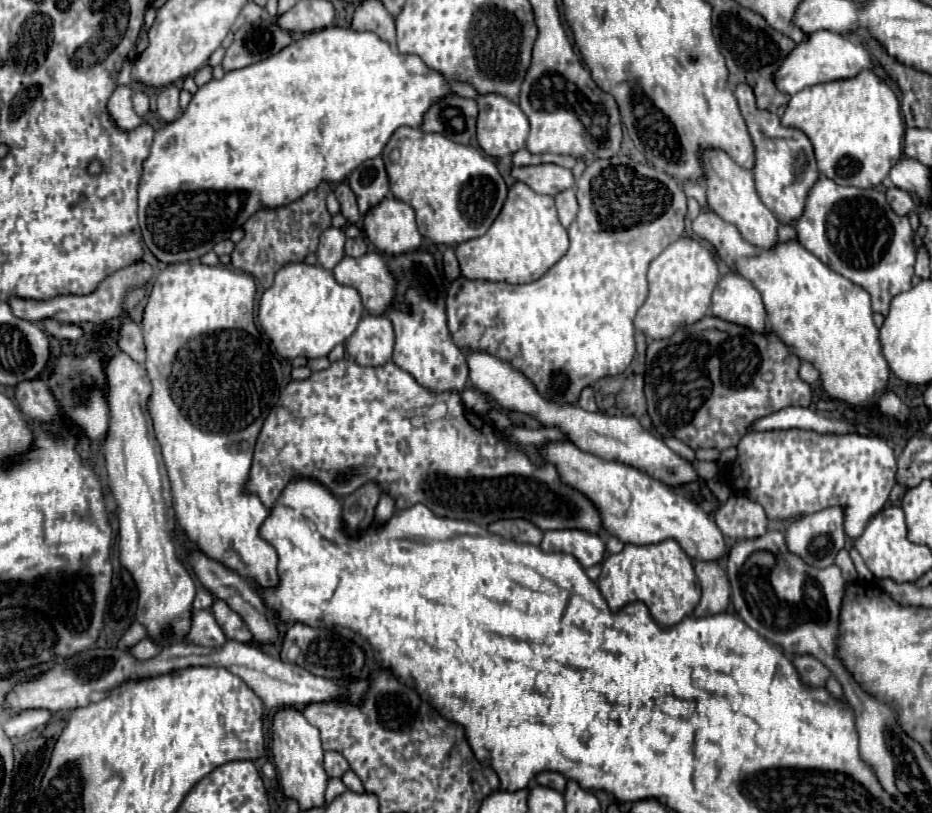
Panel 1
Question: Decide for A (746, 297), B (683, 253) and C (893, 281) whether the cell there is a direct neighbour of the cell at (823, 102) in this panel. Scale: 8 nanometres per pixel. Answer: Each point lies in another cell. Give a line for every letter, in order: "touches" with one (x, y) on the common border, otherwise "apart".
A: apart
B: apart
C: touches (846, 185)

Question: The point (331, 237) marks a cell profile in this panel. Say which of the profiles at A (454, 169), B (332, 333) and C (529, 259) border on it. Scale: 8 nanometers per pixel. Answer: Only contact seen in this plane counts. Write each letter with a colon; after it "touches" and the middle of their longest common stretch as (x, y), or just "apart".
A: apart
B: touches (324, 267)
C: apart

